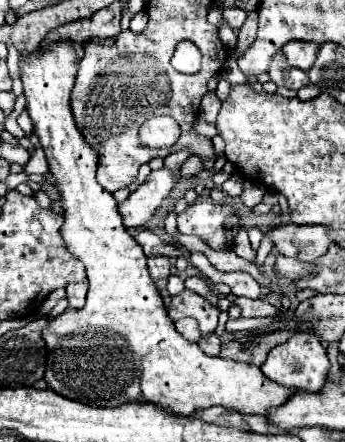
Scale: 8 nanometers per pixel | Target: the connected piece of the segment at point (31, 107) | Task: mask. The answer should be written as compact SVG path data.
M65 40L47 46L43 52L35 50L29 56L21 56L21 78L27 96L27 112L35 124L33 132L41 138L41 148L45 150L49 172L57 178L57 188L63 196L61 204L65 208L65 224L61 234L69 252L85 264L89 278L89 294L85 306L79 310L67 308L57 318L49 318L47 328L43 328L43 340L47 346L45 382L53 392L87 406L119 406L133 400L155 402L155 406L167 408L179 416L189 416L191 412L209 406L225 406L229 410L265 416L267 408L281 406L295 390L267 380L265 374L261 374L261 370L253 364L239 364L219 356L207 356L197 344L187 342L175 330L163 298L159 296L159 290L149 276L143 248L123 228L123 218L117 210L115 198L95 180L97 154L77 130L69 106L77 62L79 60L73 46Z

